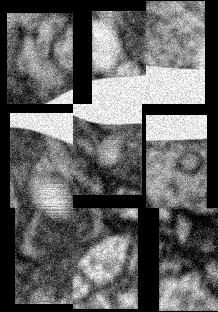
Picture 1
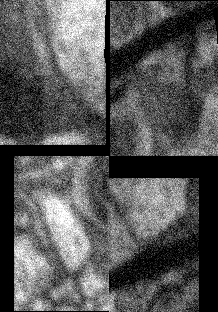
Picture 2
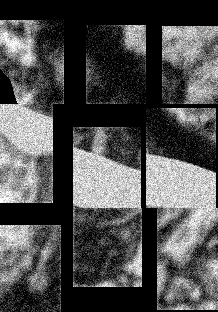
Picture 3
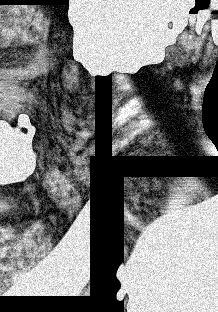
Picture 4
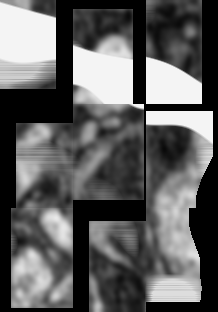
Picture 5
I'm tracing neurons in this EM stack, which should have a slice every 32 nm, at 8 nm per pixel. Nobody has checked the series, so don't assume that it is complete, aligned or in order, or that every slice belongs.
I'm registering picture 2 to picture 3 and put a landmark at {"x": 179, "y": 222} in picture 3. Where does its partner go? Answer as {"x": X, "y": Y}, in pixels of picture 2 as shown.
{"x": 76, "y": 216}

